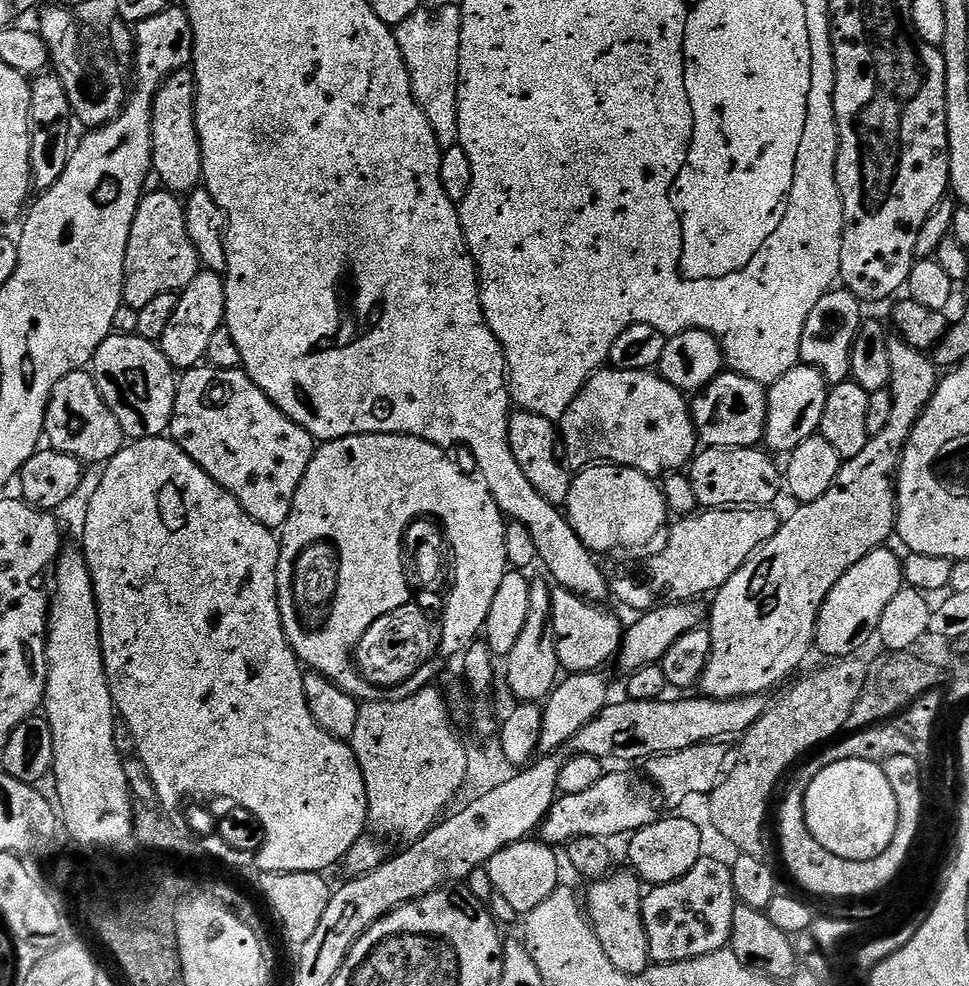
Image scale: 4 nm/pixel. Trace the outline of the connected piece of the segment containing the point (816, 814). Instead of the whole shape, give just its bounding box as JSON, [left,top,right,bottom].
[804,760,898,860]

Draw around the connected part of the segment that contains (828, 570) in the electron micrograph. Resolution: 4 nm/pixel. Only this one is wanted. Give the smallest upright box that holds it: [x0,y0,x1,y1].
[699,338,938,700]

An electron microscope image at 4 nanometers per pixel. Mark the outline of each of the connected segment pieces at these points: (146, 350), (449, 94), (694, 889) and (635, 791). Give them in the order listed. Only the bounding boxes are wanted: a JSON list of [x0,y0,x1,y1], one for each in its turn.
[[90,335,178,441],[396,3,460,149],[643,855,738,965],[542,772,658,846]]

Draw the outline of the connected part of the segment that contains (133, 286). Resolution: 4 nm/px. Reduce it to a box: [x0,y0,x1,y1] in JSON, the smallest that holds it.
[124,190,202,309]

